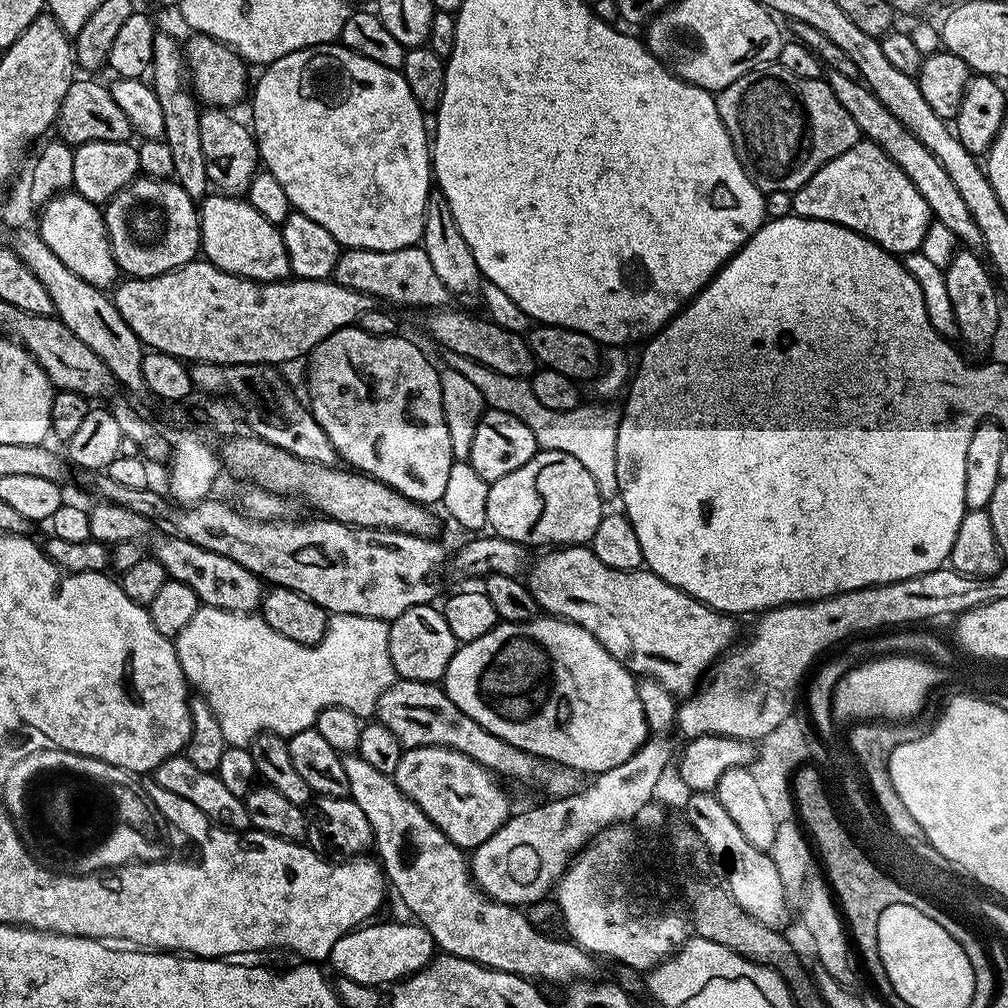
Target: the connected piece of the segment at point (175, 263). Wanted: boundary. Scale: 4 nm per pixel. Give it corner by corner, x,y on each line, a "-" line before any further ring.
137,178
127,184
114,198
109,200
102,208
104,225
108,231
110,250
116,259
116,267
125,277
139,278
141,276
157,276
166,274
170,270
189,264
197,259
201,251
200,218
197,201
192,200
186,190
171,180
149,180

